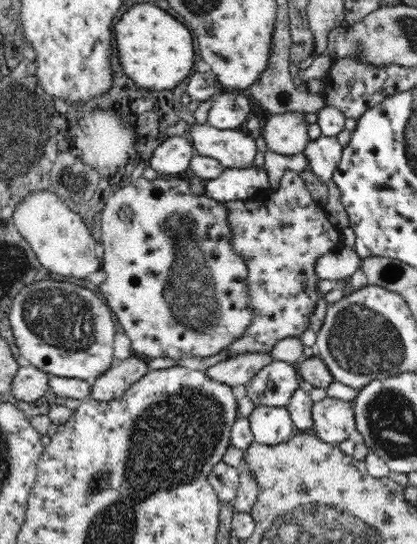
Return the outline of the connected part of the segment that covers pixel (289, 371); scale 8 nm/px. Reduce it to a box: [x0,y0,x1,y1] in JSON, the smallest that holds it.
[247,360,301,408]

